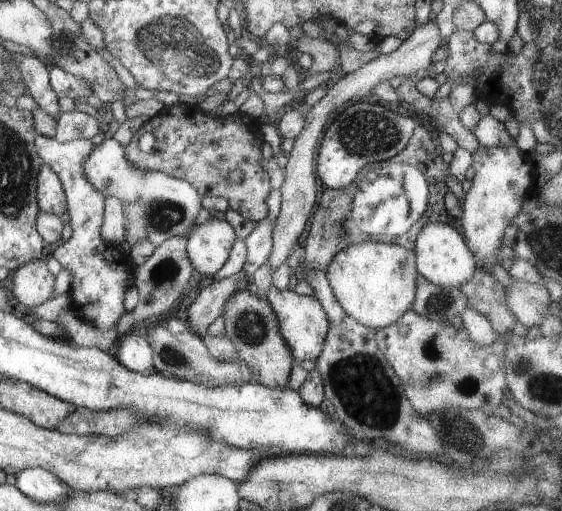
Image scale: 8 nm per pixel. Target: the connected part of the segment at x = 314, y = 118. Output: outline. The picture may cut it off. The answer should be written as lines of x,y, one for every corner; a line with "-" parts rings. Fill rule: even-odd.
428,20
420,24
410,34
408,39
402,41
400,47
389,54
380,54
375,60
364,64
356,71
346,74
338,83
332,85
326,92
322,92
305,116
305,126
298,137
295,137
293,149
286,154
288,162
285,167
285,180
279,187
281,190
281,208
273,225
273,248
265,265
271,265
272,271
282,263
286,263
287,258
293,252
293,245
298,237
302,235
306,220
312,215
314,201
318,197
318,185
316,185
316,149
326,131
326,125
332,117
332,113
337,113
344,106
352,101
356,101
362,95
373,91
373,87
381,81
390,81
393,77
406,77
420,71
420,69
431,68
432,55
438,47
442,45
442,37
438,24
434,20

